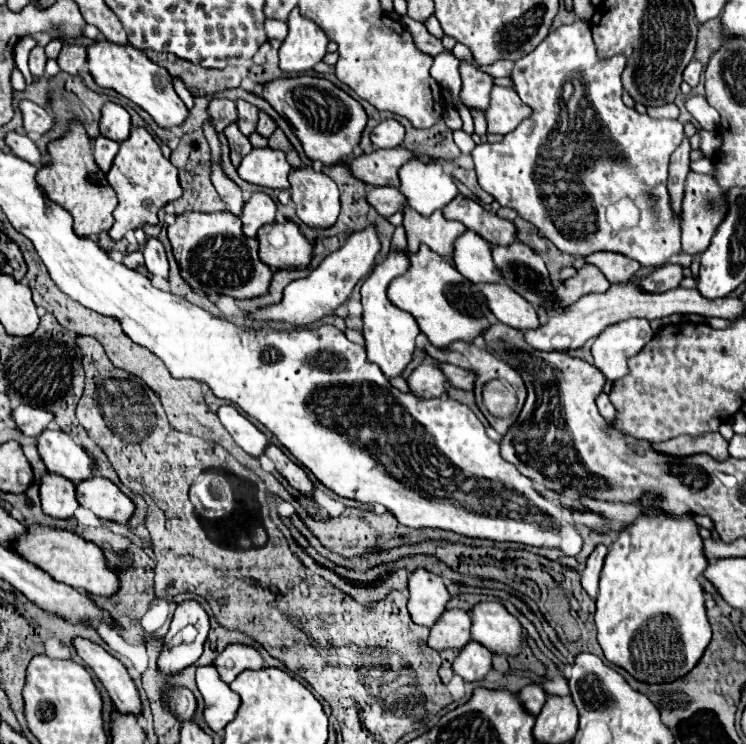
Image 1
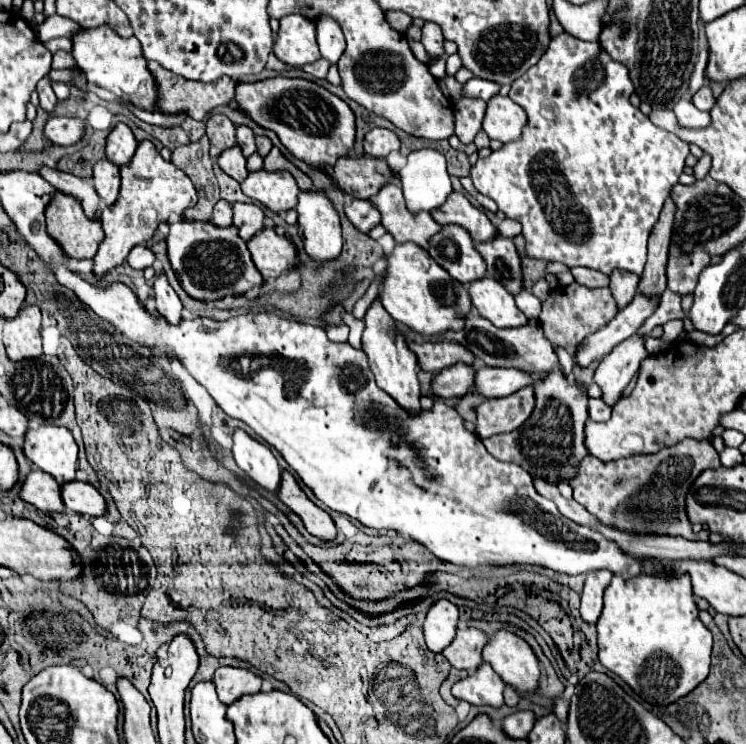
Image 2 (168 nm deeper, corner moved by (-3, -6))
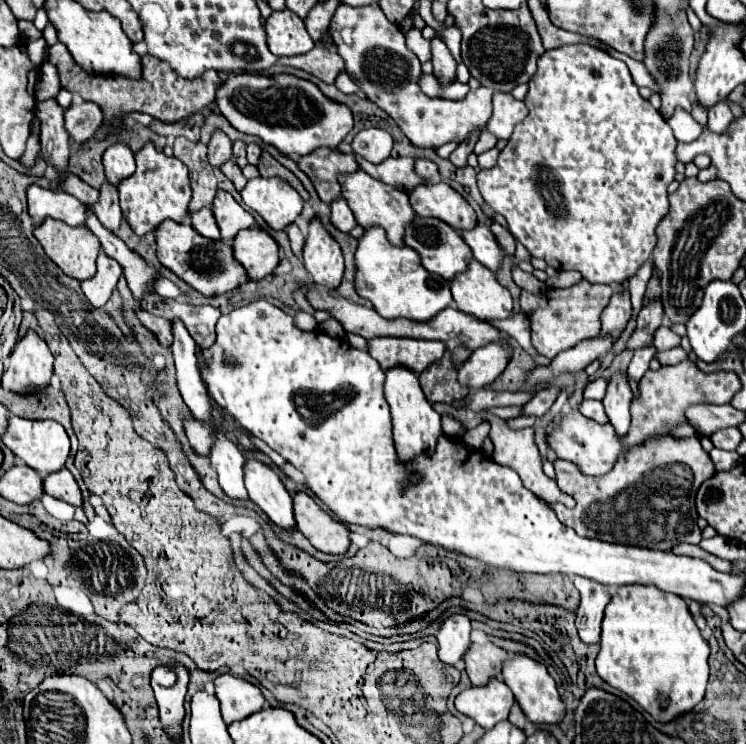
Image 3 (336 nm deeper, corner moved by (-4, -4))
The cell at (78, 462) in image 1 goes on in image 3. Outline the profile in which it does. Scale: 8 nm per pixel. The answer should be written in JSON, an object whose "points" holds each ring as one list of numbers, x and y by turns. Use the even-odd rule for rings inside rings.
{"points":[[10,416,4,444,16,454,16,458,20,458,30,468,36,468,36,472,44,476,48,472,60,472,60,468,64,468,70,456,70,438,66,430,52,420,24,420,18,416]]}

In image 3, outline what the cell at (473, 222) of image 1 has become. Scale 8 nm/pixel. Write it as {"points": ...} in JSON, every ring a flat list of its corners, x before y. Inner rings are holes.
{"points":[[444,182,420,184,408,196,418,216,440,218,454,230,472,230,476,226,474,208]]}

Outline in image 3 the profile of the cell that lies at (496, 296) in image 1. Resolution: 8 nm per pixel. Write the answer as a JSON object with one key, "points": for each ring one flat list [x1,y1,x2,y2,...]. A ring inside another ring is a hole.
{"points":[[472,260,468,270,454,276,450,290,458,310,480,320,502,320,512,314,512,296,498,284,494,272]]}

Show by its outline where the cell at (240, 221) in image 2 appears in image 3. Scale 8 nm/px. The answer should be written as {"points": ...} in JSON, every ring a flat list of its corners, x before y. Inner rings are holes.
{"points":[[218,190,212,210,214,210,214,218,220,226,220,234,224,236,226,242,232,242,232,236,236,236,236,232,240,232,244,228,250,228,254,224,254,216,250,212,246,212,224,190]]}

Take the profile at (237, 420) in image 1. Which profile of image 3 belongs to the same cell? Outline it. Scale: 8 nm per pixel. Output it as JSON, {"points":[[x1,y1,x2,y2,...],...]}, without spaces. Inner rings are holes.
{"points":[[250,454,244,464,244,480,248,496,276,526,292,528,296,524,292,514,292,498,272,466]]}

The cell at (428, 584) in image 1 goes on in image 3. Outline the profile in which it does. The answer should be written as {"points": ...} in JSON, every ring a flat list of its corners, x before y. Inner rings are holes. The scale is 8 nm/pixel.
{"points":[[466,614,448,616,436,634,438,658,446,664,456,664,462,660,470,646,470,618]]}

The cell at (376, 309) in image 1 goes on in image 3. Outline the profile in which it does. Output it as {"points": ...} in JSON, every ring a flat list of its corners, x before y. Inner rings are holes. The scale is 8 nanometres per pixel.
{"points":[[394,366,390,370,384,372,386,374,386,382,384,382,384,396,390,404,390,412,392,412,392,426,394,426,394,440,396,440,396,450,400,460,408,460,414,458,420,452,432,452,436,446,436,440,442,432,440,426,440,414,432,408,432,404,426,400,420,384,418,384,418,376,404,366]]}

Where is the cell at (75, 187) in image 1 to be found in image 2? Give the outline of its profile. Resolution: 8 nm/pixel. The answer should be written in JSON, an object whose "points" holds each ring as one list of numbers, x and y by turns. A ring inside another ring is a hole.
{"points":[[57,192,51,206,47,206,47,210,45,210,45,218,47,218,47,234,51,234,51,238,63,248,67,258,83,260,83,258,95,256,97,246,103,240,101,222,91,222,83,214,83,208,79,206,79,202,73,202,71,196,63,196]]}

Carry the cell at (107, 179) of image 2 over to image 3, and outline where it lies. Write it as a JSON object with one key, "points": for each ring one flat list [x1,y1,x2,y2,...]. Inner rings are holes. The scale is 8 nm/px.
{"points":[[108,180,102,182,100,186,100,198,94,204,96,208,96,216,98,220,112,232,118,230,120,222,122,222,122,212,120,212,120,204,118,204,118,188,114,184,110,184]]}

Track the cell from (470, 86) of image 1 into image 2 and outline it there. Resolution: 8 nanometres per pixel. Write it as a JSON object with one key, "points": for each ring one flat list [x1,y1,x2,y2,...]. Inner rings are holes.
{"points":[[463,98,455,102,455,136,461,140,461,144,471,144,477,132,481,130,485,114,485,102,479,98]]}

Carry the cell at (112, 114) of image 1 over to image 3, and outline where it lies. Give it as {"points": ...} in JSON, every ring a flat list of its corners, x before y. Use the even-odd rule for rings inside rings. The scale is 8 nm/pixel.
{"points":[[116,142,116,144,112,144,112,146,104,152,106,178,108,178,112,184,118,184,120,180,132,176,134,168,136,168,134,152,130,150,128,144]]}

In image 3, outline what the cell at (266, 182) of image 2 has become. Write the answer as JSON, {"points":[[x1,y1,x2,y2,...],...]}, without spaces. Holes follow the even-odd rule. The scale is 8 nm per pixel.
{"points":[[252,178,240,196,244,204,256,210,274,230,284,230,302,212,302,198,286,180]]}

